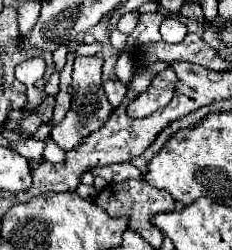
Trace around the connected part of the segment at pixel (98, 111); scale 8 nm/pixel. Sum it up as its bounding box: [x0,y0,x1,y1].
[49,57,113,151]

